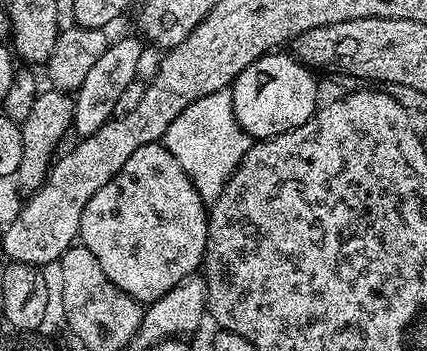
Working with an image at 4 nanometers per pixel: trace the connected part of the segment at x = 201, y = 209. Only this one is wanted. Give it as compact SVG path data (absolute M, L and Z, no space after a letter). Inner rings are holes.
M154 143L139 147L139 151L123 163L111 183L99 187L99 191L91 195L91 203L87 203L83 211L79 241L91 251L91 255L95 255L99 267L103 267L103 275L107 275L119 291L127 291L139 302L152 303L202 268L208 234L206 202L191 183L187 171L179 165L179 159L175 159L164 144Z

